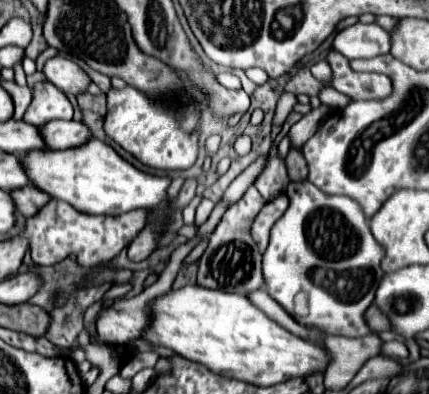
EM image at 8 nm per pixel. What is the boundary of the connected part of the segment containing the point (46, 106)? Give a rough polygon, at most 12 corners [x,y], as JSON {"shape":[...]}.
{"shape":[[50,82],[34,86],[24,122],[72,120],[70,100]]}

